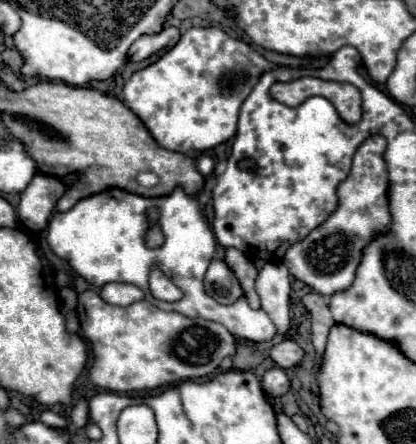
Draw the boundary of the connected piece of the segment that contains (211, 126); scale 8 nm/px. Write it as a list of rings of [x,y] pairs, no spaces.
[[[189,28],[181,36],[181,40],[171,50],[167,50],[157,62],[149,64],[143,70],[137,70],[125,82],[123,88],[125,106],[141,118],[141,122],[147,126],[147,130],[151,132],[151,136],[161,148],[183,152],[183,154],[191,150],[203,152],[235,136],[237,112],[243,100],[253,90],[253,84],[257,84],[261,72],[267,72],[269,68],[277,68],[277,66],[273,66],[263,56],[259,56],[251,48],[251,44],[239,38],[231,38],[221,28]]]

